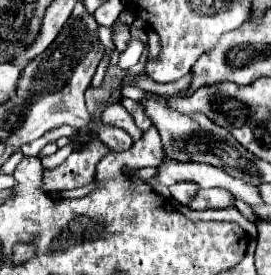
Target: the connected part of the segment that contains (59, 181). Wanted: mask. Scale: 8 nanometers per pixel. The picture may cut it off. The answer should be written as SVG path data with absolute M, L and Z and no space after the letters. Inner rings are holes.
M92 135L92 141L84 145L80 153L72 153L56 169L44 171L42 189L46 193L58 193L58 191L76 189L76 187L84 187L92 183L96 165L106 153L108 153L108 147L96 135Z

